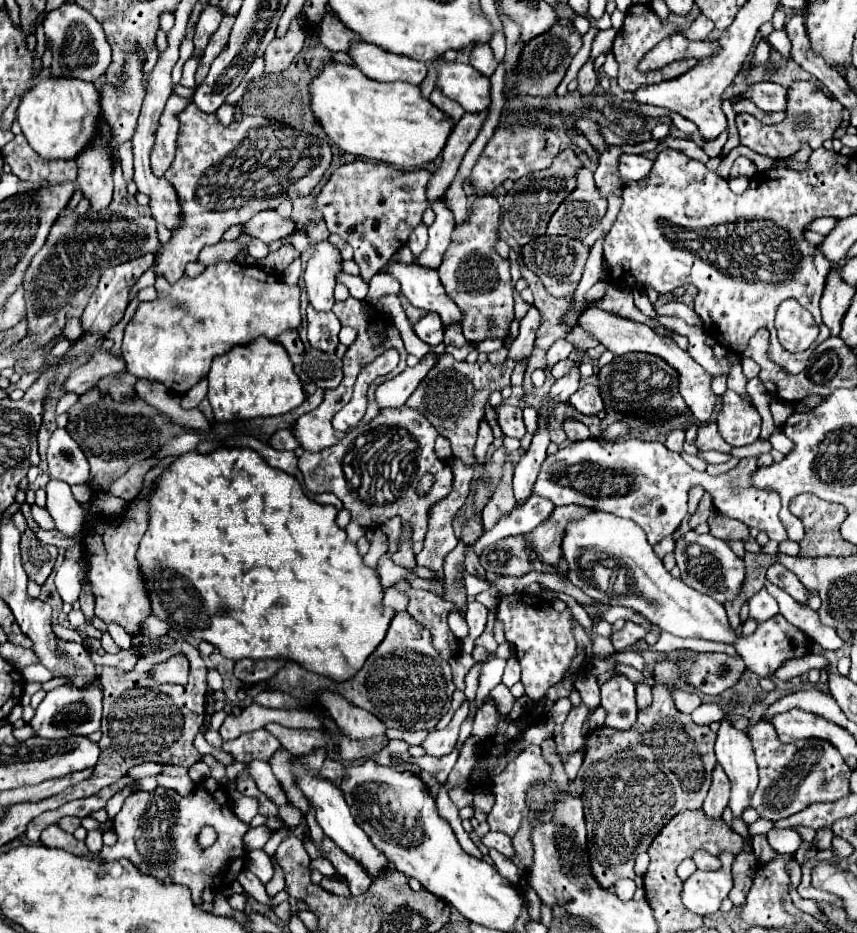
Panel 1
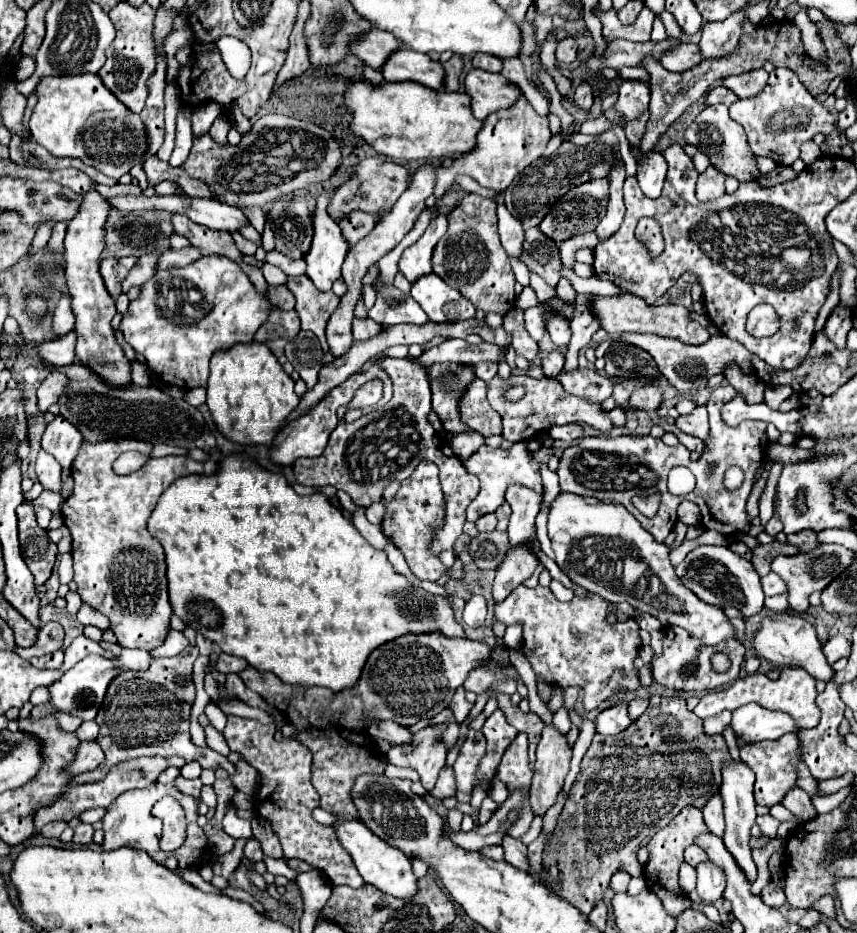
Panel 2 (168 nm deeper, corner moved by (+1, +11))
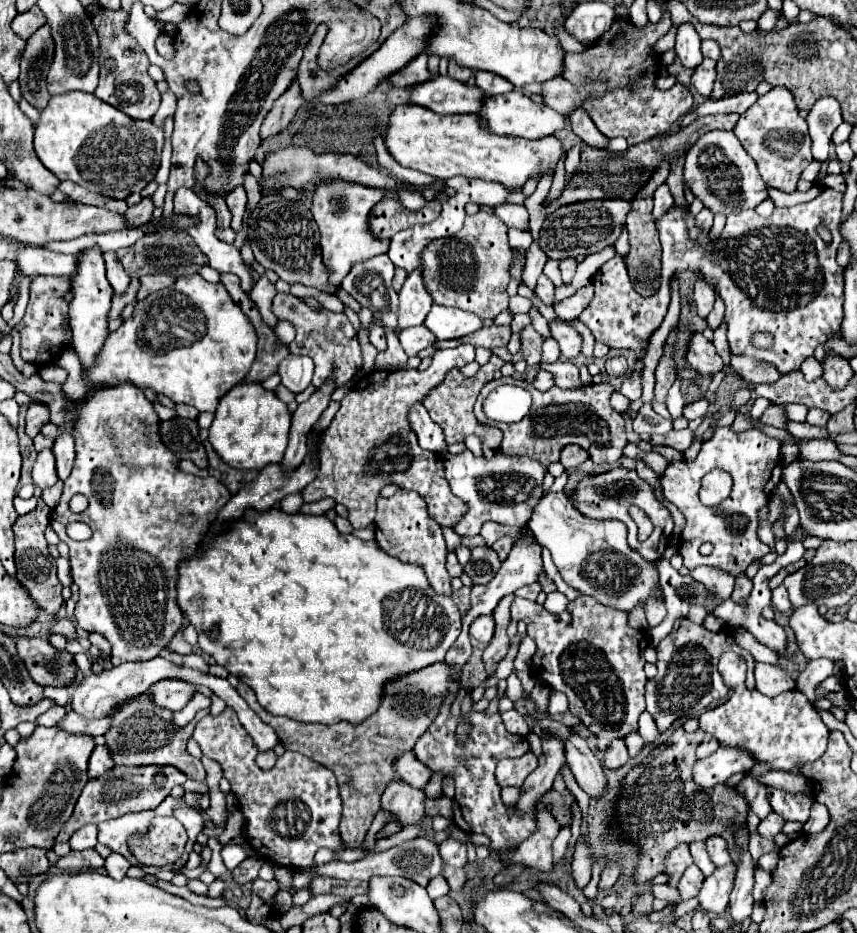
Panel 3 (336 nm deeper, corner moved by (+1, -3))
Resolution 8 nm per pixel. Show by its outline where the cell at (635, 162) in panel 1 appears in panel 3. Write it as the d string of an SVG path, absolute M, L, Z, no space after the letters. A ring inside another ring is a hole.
M663 183L661 187L657 187L657 191L655 191L655 195L653 195L653 203L655 203L655 207L653 207L653 217L655 217L655 219L659 219L659 217L673 205L673 197L671 197L671 193L669 193L667 183Z

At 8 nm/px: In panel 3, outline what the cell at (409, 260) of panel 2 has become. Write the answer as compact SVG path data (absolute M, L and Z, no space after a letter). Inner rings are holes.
M417 267L407 275L407 281L399 291L399 331L421 325L431 305L433 299L429 299L429 293L421 283L421 267Z

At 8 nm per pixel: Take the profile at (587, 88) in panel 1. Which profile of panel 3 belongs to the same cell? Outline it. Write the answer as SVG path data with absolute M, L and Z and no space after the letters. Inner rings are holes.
M583 107L575 109L575 111L569 115L569 121L571 121L573 133L575 133L581 141L585 141L587 145L591 145L591 147L595 147L595 149L603 149L603 147L607 145L607 137L601 135L601 131L595 127L595 123L591 121L589 113L587 113Z

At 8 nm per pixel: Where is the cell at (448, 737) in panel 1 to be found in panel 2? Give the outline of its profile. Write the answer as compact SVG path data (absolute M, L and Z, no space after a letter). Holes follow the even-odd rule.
M431 725L427 729L417 731L411 745L391 747L387 751L389 763L397 767L415 769L421 777L421 785L431 791L447 757L447 749L441 743L441 735L445 729L447 725Z

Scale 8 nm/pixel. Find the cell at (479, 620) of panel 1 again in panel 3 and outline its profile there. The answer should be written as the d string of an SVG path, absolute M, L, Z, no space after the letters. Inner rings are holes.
M479 615L473 619L469 633L477 641L488 644L491 641L495 630L495 622L492 615Z

